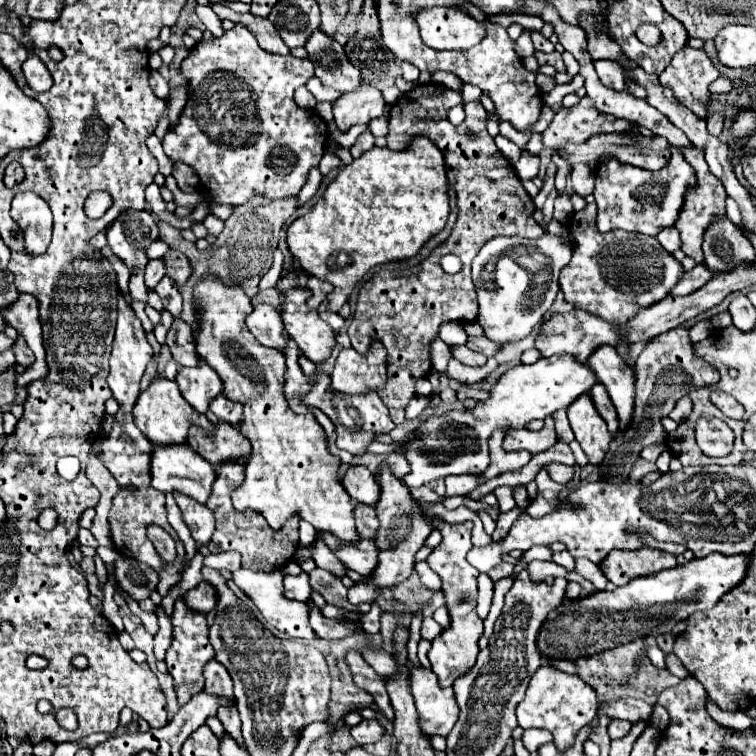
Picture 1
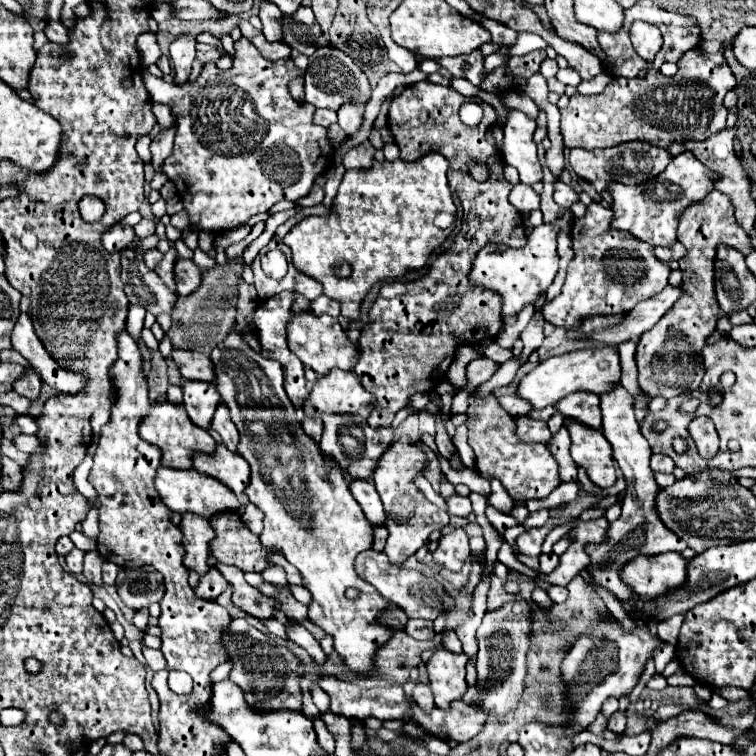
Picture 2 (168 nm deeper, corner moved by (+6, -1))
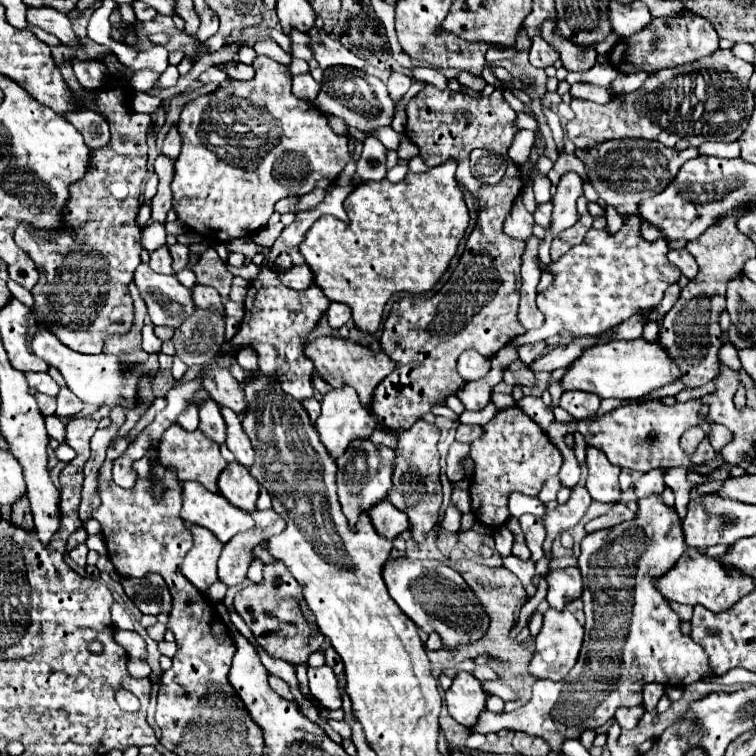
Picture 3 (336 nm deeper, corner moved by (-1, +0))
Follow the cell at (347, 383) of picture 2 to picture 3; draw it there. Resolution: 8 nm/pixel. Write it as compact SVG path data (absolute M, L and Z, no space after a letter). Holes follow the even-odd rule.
M352 387L328 391L322 397L322 413L314 421L314 429L318 431L320 441L324 443L324 447L328 449L332 459L338 459L340 455L344 455L354 439L370 439L374 427L376 427L376 419L372 417L372 413L368 409L364 409L360 405L360 399L356 397Z

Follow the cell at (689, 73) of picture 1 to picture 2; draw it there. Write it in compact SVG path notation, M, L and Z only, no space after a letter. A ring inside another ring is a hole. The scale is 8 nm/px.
M689 50L679 58L679 72L675 76L663 76L659 70L649 70L645 78L613 78L611 84L601 94L581 96L573 94L569 106L561 110L561 136L567 148L609 148L631 140L649 142L653 146L667 148L671 142L685 140L705 140L711 134L725 128L727 110L723 108L723 98L727 90L735 86L735 76L725 64L723 54L699 54L697 50Z

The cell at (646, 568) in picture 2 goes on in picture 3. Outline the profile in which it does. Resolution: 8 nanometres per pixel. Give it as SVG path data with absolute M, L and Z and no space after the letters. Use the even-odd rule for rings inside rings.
M688 547L678 563L658 579L658 591L668 599L676 603L686 603L686 605L704 605L712 613L722 613L728 611L740 597L746 593L754 591L754 577L748 577L744 573L732 571L728 573L724 565L716 557L708 557L698 549Z

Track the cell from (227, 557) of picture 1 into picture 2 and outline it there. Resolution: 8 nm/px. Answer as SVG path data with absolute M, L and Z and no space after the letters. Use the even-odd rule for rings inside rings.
M215 562L217 570L221 570L221 574L225 576L225 580L233 586L233 602L235 606L239 606L241 610L245 610L251 616L257 618L269 618L271 610L277 606L277 602L265 594L261 594L257 588L249 586L245 582L245 576L241 570L237 570L237 566L229 566L229 564L221 564Z

